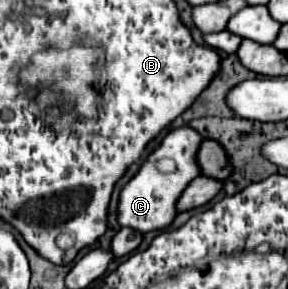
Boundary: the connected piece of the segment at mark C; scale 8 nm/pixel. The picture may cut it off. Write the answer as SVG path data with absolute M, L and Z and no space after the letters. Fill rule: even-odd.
M180 127L166 135L164 143L150 155L150 159L140 167L136 177L126 183L120 195L120 211L118 221L122 227L132 227L140 233L158 231L168 227L176 217L176 201L188 183L198 177L198 165L194 165L194 153L198 153L198 145L202 143L202 135L196 129ZM166 161L166 171L160 169L160 163Z

